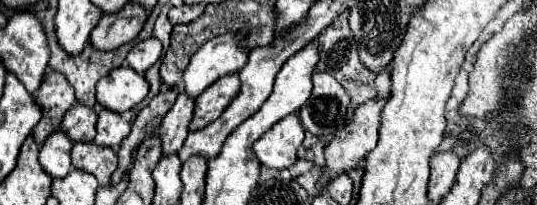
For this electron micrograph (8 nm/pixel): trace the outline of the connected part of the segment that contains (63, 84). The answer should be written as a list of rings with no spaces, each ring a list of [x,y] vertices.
[[[48,71],[42,79],[40,89],[36,91],[36,101],[42,107],[42,119],[34,127],[32,135],[34,141],[42,145],[46,137],[60,127],[64,113],[76,103],[74,87],[70,85],[70,81],[66,81],[66,77],[62,77],[62,73]]]

